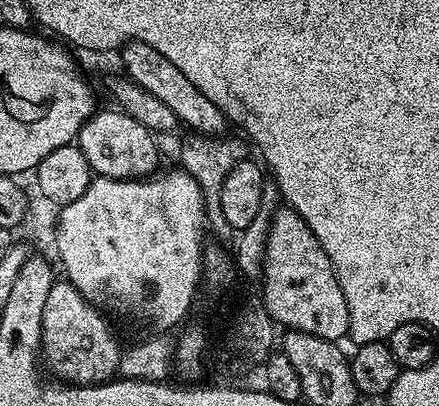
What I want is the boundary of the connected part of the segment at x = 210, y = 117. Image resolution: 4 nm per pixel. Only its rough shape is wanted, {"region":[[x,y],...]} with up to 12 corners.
{"region":[[132,39],[126,77],[167,105],[183,127],[212,137],[223,111],[169,57]]}

